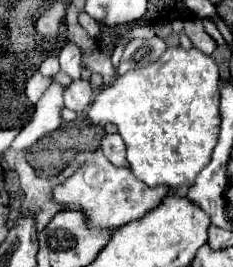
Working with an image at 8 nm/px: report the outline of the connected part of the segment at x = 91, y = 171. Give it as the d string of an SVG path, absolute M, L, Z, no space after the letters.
M94 150L92 156L60 186L52 190L52 200L62 206L62 210L80 210L86 216L86 222L90 228L120 228L128 222L140 220L150 210L162 204L166 196L170 196L174 190L154 190L148 188L144 182L136 180L132 176L130 168L118 168L106 160L102 150Z

